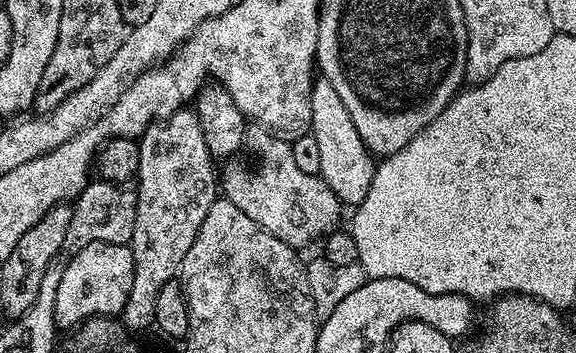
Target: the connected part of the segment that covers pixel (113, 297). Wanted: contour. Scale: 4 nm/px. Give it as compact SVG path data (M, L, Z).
M94 242L81 248L81 252L69 260L61 276L61 284L57 284L56 327L75 328L87 318L95 318L98 314L122 315L125 300L129 300L129 288L133 288L133 252L130 245Z

